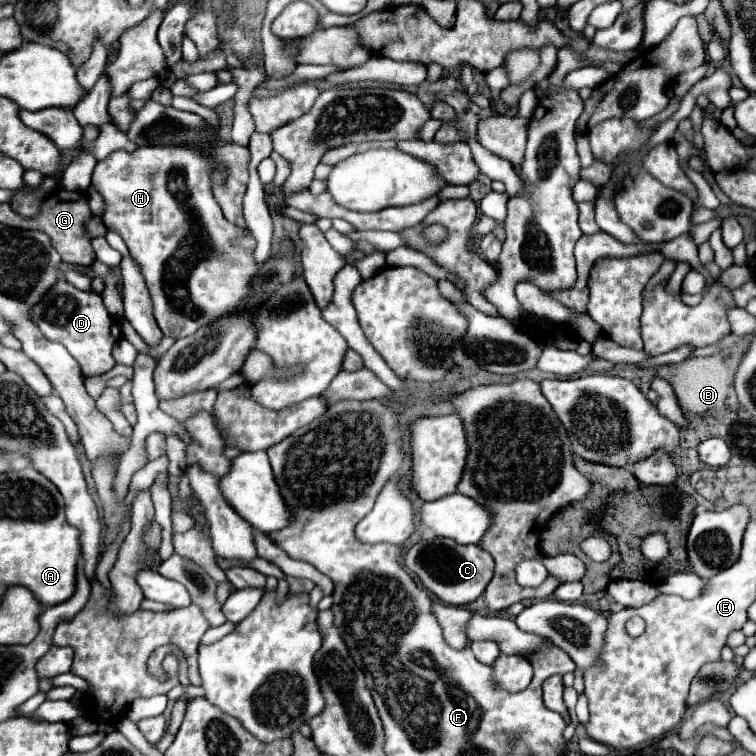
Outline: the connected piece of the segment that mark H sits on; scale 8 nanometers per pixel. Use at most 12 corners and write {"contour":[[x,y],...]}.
{"contour":[[117,150],[95,166],[105,226],[141,264],[165,336],[247,300],[205,154]]}

